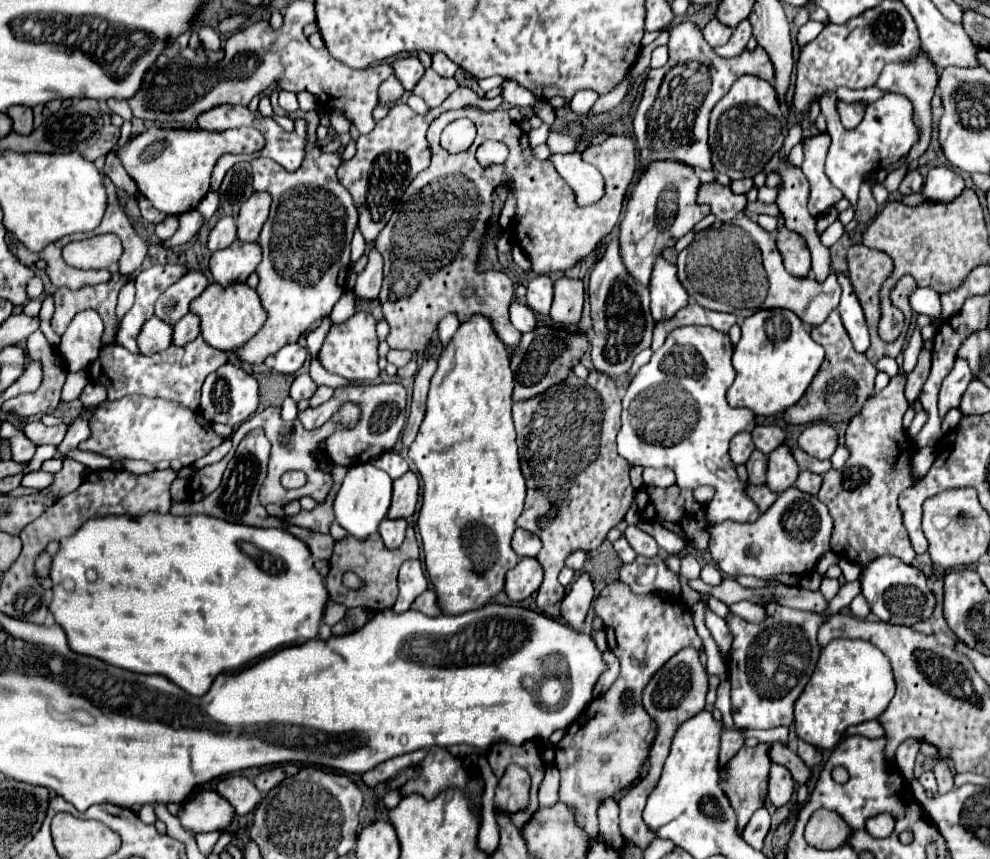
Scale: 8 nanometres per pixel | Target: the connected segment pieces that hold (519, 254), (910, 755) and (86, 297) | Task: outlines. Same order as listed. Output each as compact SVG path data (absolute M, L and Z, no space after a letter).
M515 246L511 254L513 254L513 262L515 262L517 266L521 267L524 270L525 275L527 275L528 274L527 272L531 270L531 261L527 260L525 252L523 252L523 250L519 248L519 246Z
M909 738L905 742L901 742L901 746L895 752L895 762L899 766L899 770L903 772L903 776L907 780L913 780L913 768L915 768L915 756L919 754L919 746L921 742L915 738Z
M111 270L111 280L105 284L97 284L97 286L83 286L83 288L67 288L61 286L57 288L57 292L53 294L55 298L55 314L51 318L51 326L55 330L55 334L63 334L65 328L69 326L71 318L85 308L93 308L99 312L99 316L103 318L105 324L105 332L103 332L103 346L105 344L113 344L115 342L115 334L117 334L117 314L115 314L115 306L117 306L117 294L121 290L121 286L125 284L125 276L119 274L119 270Z

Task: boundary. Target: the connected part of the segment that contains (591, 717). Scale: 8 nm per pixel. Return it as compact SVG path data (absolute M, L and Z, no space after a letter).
M615 582L601 592L595 610L609 632L611 652L619 658L621 672L611 688L587 706L555 746L555 764L561 772L561 802L573 810L577 826L581 826L589 838L597 836L597 810L601 802L617 796L641 776L649 746L653 746L657 724L641 706L641 690L679 650L689 646L697 652L703 650L691 612L681 608L679 600L653 594L637 596L623 582Z

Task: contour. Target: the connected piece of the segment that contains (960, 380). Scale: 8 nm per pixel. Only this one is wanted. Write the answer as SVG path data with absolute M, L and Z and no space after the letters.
M957 358L953 370L947 374L947 378L945 378L943 386L941 386L941 392L939 392L939 414L941 414L941 418L951 408L959 406L961 394L965 392L971 378L973 378L973 374L969 370L969 364L963 358Z

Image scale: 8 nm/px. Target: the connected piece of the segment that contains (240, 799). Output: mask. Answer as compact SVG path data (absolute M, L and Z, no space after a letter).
M227 776L217 784L217 792L229 800L239 816L249 814L261 800L259 790L247 776Z

